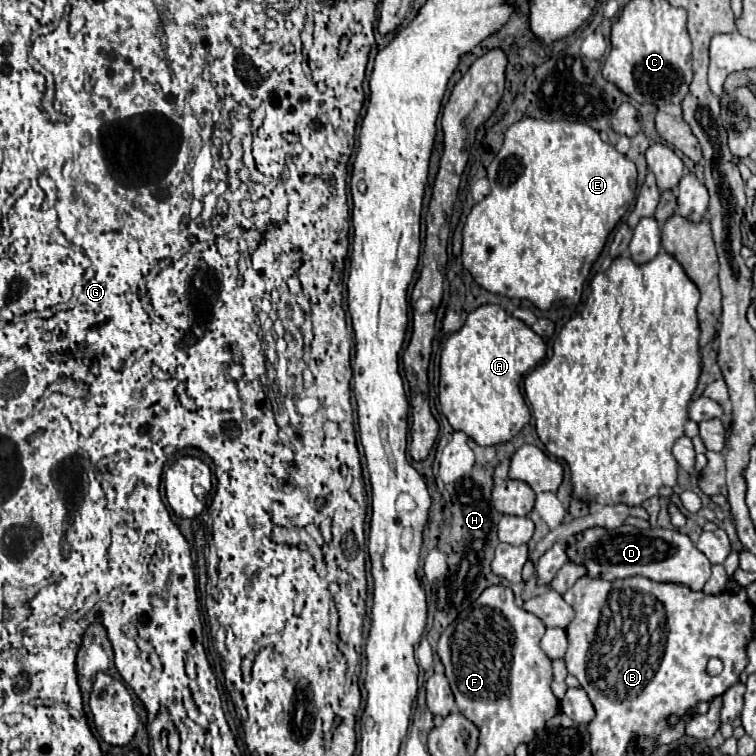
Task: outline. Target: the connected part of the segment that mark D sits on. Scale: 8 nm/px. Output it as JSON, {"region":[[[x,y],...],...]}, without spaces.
{"region":[[[622,524],[614,530],[604,526],[586,528],[580,534],[580,540],[568,542],[566,554],[570,562],[586,568],[586,576],[602,580],[646,576],[656,582],[680,582],[692,590],[702,590],[711,576],[711,563],[696,546],[692,546],[692,540],[682,532],[668,528],[640,530],[628,524]]]}

